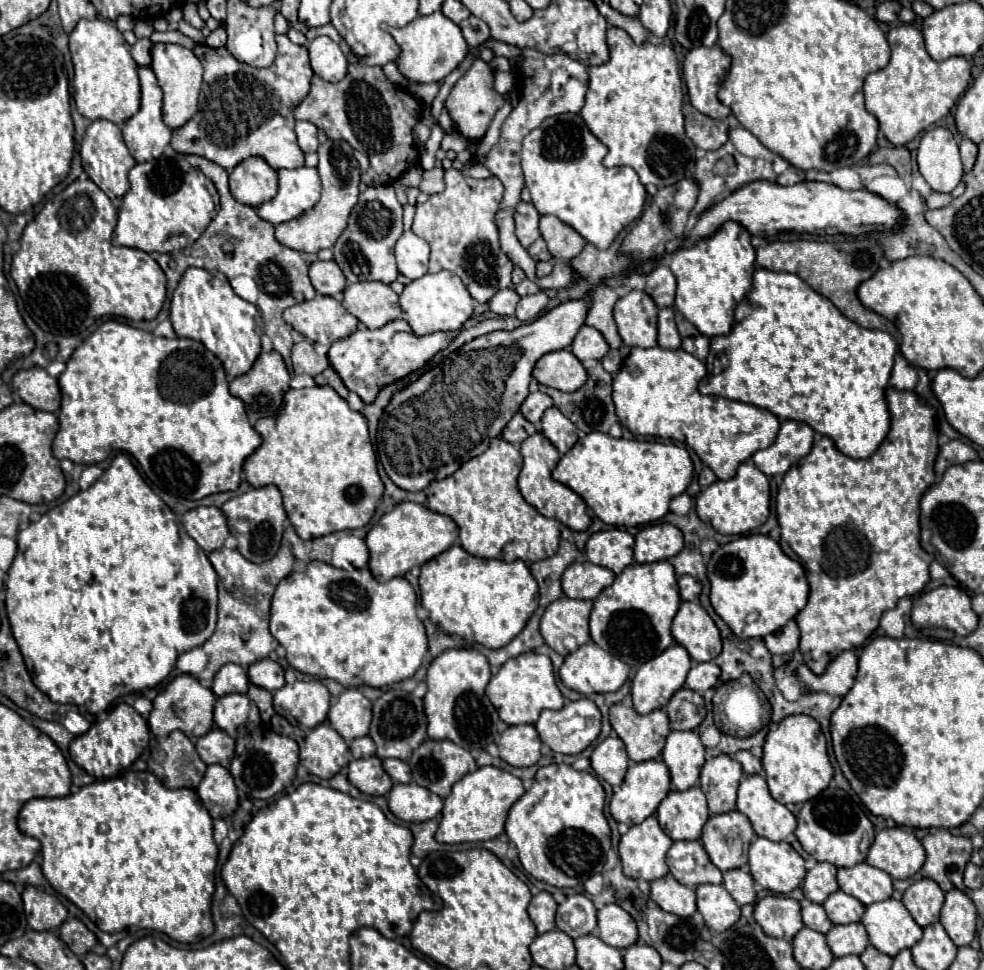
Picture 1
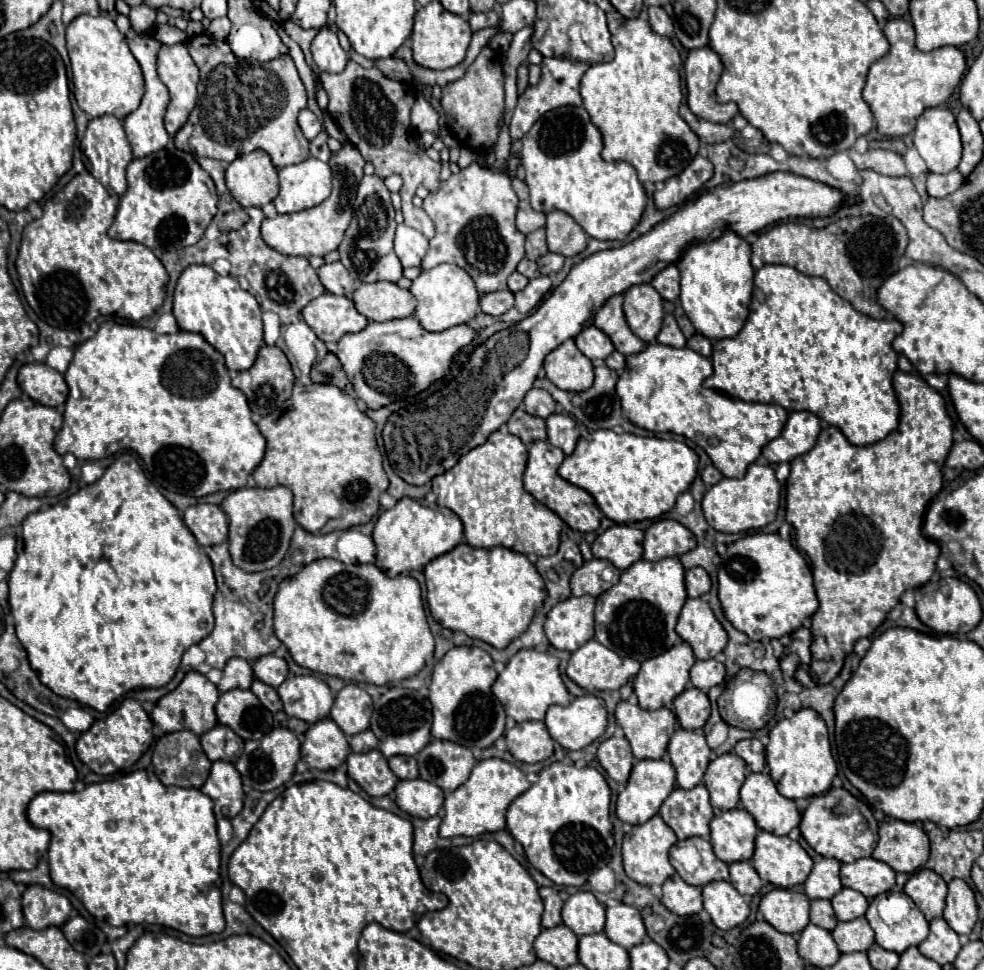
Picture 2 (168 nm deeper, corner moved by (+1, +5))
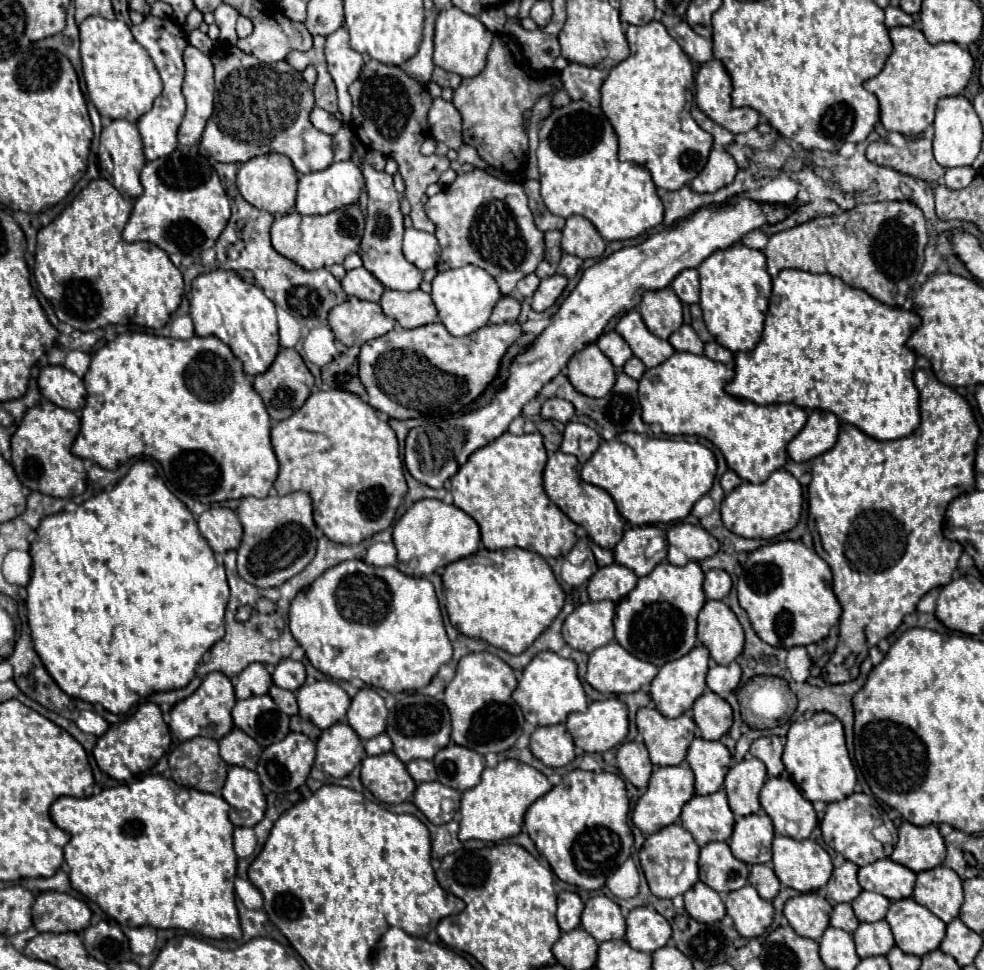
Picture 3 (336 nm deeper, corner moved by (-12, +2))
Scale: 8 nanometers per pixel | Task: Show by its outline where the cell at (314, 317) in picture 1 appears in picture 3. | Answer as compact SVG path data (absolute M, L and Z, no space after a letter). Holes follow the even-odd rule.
M350 297L328 313L328 327L334 337L348 347L348 354L357 357L362 343L382 337L394 329L394 319L388 319L378 303Z

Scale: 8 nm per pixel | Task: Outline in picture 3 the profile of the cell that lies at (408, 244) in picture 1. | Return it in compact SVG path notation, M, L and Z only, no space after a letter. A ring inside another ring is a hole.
M414 227L406 229L404 233L404 257L414 263L420 271L426 271L436 265L436 259L440 255L438 239L432 233L418 231Z

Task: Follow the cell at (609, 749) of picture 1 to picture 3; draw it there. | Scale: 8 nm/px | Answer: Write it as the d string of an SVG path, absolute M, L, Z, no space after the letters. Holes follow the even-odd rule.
M630 741L622 743L616 751L616 761L620 773L638 789L646 789L650 773L652 773L652 763L648 757L648 751L642 741Z

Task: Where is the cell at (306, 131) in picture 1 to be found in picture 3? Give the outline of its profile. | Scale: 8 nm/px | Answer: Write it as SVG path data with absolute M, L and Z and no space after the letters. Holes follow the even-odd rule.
M314 107L310 119L312 119L312 125L314 125L318 131L326 133L326 135L334 135L334 133L340 129L340 125L342 125L332 113L328 113L328 111L320 109L320 107Z

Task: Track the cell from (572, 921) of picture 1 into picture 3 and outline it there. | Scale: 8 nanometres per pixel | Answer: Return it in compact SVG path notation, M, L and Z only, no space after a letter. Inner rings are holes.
M606 895L588 899L582 913L582 927L598 941L622 939L626 933L626 921L620 907Z

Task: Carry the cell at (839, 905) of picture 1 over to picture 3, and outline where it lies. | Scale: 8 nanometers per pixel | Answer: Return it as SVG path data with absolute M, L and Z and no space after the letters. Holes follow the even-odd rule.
M862 891L854 901L852 901L852 909L856 913L858 921L880 921L884 919L886 911L888 911L890 899L886 899L880 893L872 893L872 891Z

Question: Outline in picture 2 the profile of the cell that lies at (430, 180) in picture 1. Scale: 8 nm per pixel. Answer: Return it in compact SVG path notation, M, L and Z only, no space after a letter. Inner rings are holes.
M349 60L347 68L339 74L321 74L323 88L329 94L329 114L347 134L347 140L359 148L367 162L373 162L375 174L387 178L391 174L399 174L403 178L401 194L401 211L405 216L405 224L423 232L427 238L435 234L433 220L413 206L413 198L417 186L427 186L431 192L439 188L440 161L431 160L425 150L415 142L415 132L409 128L409 114L415 102L413 86L389 80L377 68L363 68L357 62Z

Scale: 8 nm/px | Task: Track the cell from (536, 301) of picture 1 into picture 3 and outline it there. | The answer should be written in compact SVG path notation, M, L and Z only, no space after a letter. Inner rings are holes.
M552 275L548 279L542 279L540 287L536 289L532 301L530 301L530 307L534 311L546 311L550 305L554 305L554 301L560 297L562 289L566 287L566 277L564 275Z

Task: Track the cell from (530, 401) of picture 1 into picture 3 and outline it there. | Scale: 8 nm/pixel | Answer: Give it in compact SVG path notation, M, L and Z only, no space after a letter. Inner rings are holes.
M552 397L552 399L546 399L542 403L542 411L540 415L544 419L556 419L560 423L568 423L572 417L574 417L574 407L570 401L566 399L560 399L560 397Z

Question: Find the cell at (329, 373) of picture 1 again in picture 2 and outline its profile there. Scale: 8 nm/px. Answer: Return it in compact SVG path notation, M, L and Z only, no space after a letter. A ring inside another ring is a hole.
M331 352L311 368L311 380L319 382L319 384L333 384L333 386L345 390L347 394L353 392L353 386L347 380L347 374L343 372L343 366L341 366L339 358Z

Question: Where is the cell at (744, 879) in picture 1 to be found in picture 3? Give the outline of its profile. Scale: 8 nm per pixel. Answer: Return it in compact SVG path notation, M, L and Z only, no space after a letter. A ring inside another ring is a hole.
M766 863L766 865L752 865L750 869L750 877L748 877L750 885L758 891L758 895L762 899L774 899L780 891L780 881L774 875L774 869Z

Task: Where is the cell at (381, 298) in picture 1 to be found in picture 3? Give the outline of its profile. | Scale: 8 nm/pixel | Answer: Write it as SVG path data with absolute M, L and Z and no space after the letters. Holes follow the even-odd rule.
M386 289L380 299L380 307L386 317L394 319L402 329L414 329L436 321L436 307L428 293L416 291L392 291Z

